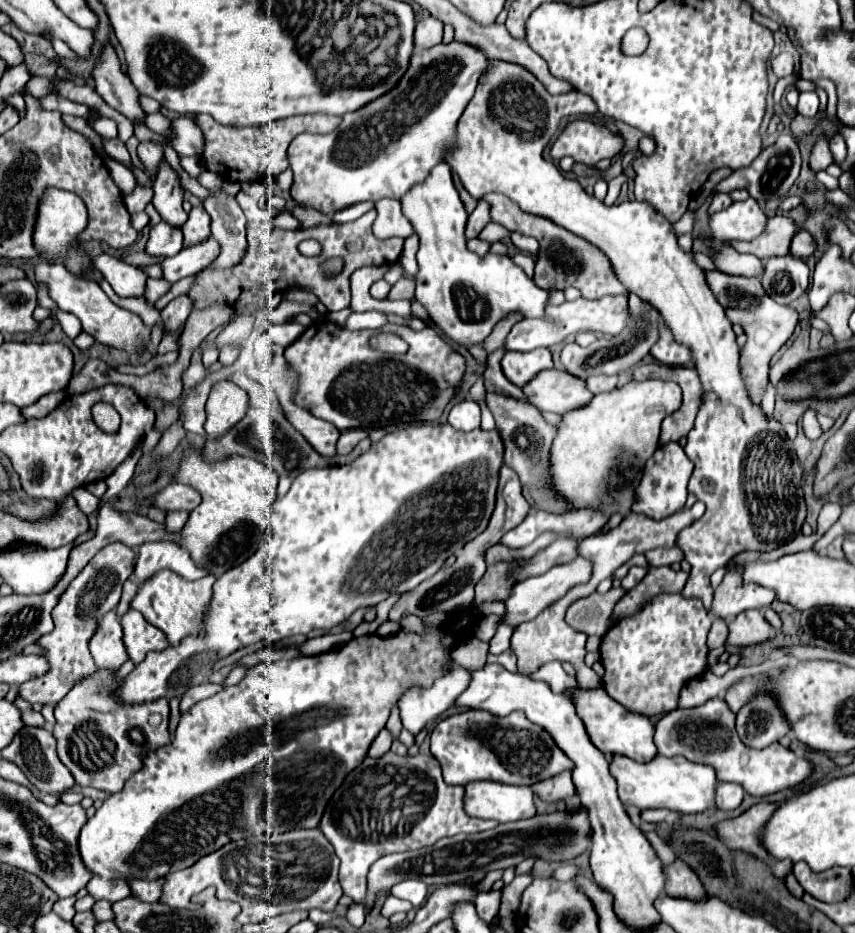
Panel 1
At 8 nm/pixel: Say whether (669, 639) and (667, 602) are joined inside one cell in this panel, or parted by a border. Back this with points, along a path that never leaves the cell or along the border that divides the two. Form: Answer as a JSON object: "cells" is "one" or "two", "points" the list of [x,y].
{"cells":"one","points":[[661,617]]}

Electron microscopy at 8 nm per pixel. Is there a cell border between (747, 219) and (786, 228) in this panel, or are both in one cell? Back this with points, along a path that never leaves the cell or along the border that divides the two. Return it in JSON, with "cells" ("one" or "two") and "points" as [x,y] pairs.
{"cells":"two","points":[[724,244],[725,240],[752,241],[752,239],[755,239],[764,231],[767,218]]}

